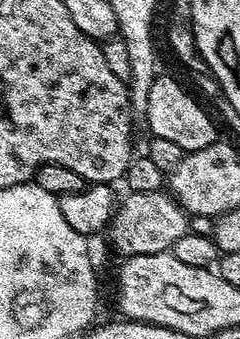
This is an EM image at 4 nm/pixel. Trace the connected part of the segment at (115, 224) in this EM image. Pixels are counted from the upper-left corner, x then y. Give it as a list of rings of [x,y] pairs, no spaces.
[[[168,191],[129,192],[126,200],[116,205],[108,220],[107,233],[114,248],[122,252],[122,257],[133,255],[159,254],[168,252],[189,233],[189,213],[177,205]]]

